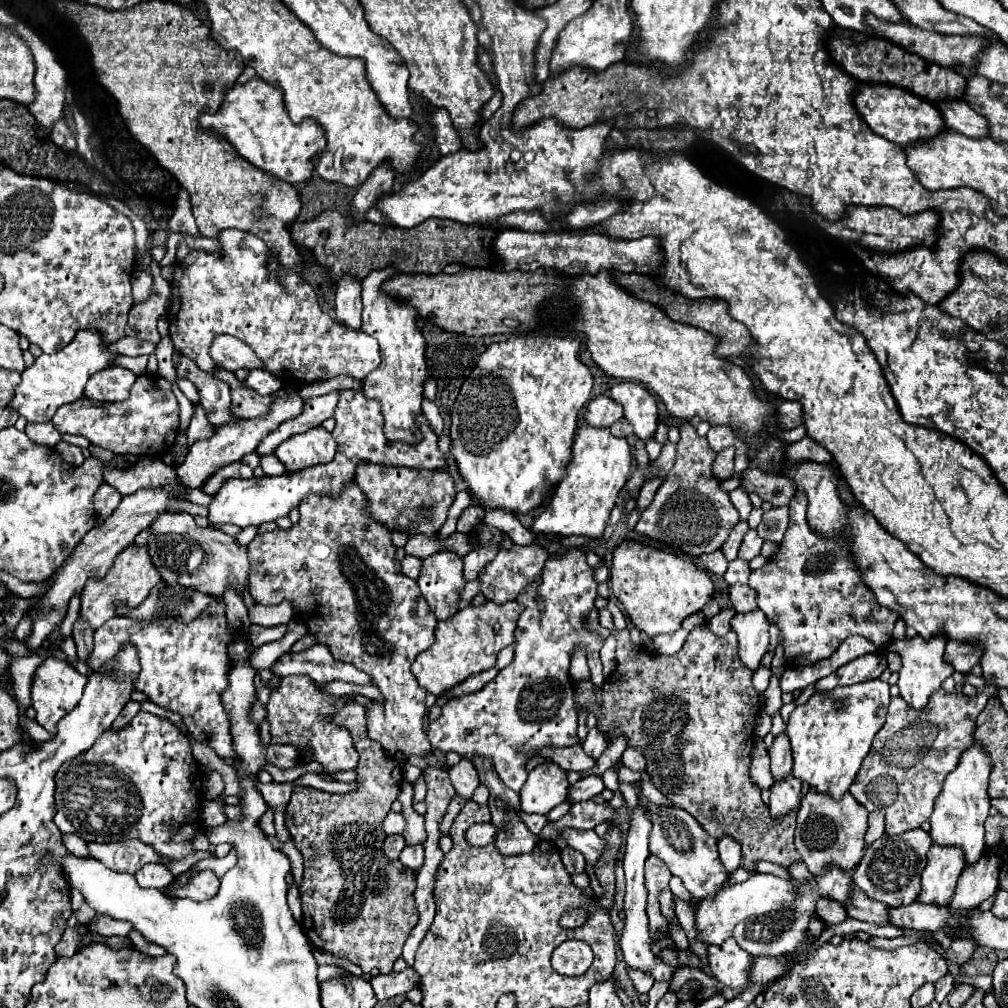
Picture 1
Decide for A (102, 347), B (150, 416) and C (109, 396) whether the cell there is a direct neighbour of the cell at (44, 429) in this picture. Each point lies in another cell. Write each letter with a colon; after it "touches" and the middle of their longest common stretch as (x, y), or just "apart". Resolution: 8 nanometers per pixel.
A: touches (39, 422)
B: touches (55, 428)
C: apart

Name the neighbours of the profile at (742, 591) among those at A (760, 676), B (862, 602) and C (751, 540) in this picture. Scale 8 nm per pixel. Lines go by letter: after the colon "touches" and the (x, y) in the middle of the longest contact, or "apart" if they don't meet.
A: apart
B: touches (756, 594)
C: apart

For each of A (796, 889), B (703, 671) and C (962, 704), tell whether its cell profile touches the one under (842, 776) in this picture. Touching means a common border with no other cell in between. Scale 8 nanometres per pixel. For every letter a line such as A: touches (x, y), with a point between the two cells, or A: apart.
A: apart
B: apart
C: touches (871, 744)

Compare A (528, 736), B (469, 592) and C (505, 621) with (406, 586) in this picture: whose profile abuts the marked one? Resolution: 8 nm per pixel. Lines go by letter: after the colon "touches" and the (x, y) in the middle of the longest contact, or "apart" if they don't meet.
A: touches (428, 738)
B: apart
C: touches (419, 654)

